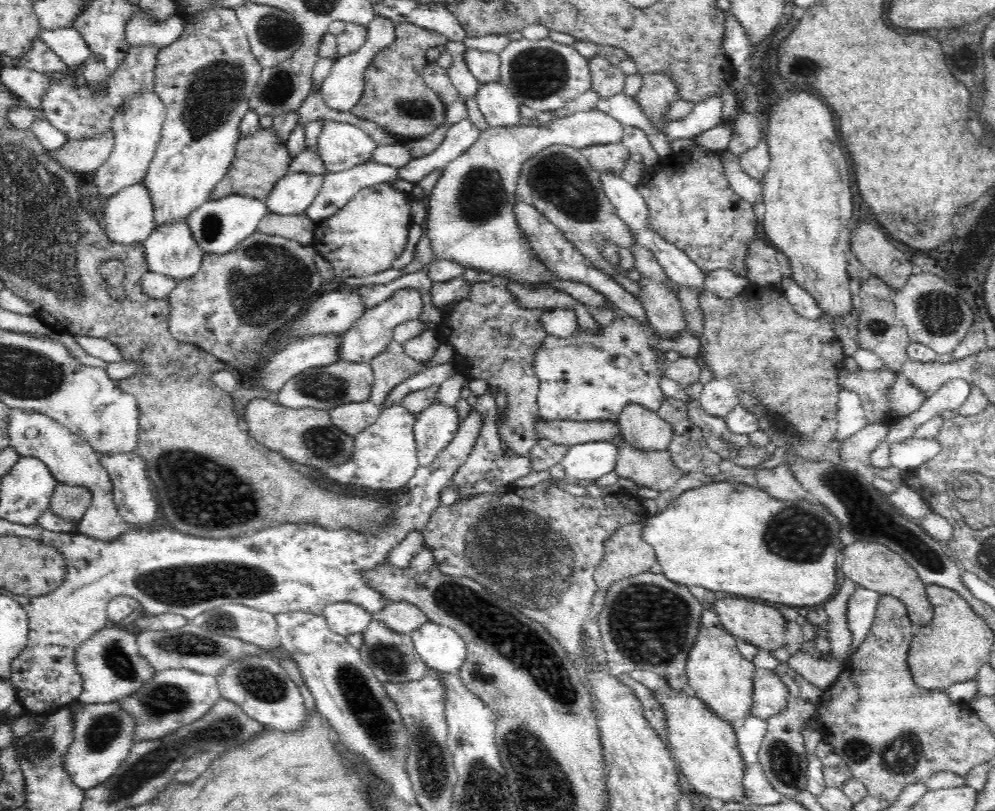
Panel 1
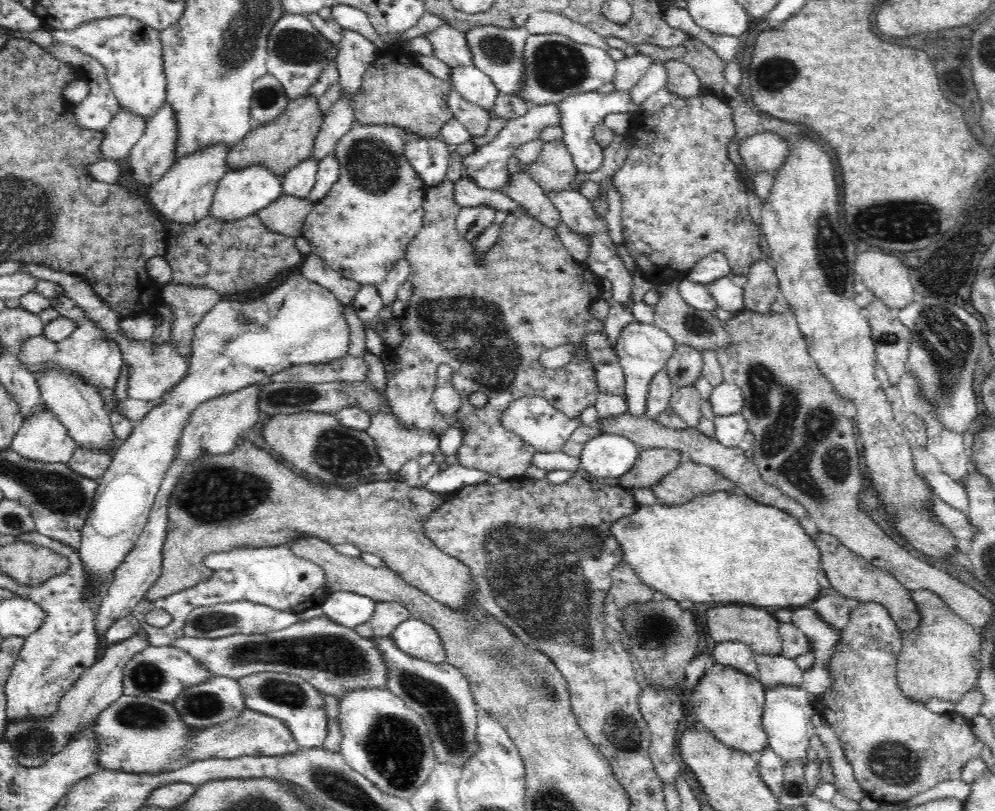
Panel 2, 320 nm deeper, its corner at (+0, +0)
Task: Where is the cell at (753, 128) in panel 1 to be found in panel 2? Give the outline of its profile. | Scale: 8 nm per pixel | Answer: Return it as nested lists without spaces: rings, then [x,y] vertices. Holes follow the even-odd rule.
[[[760,128],[756,134],[740,142],[738,155],[742,157],[745,168],[752,174],[758,172],[778,172],[788,156],[788,146],[778,134]]]

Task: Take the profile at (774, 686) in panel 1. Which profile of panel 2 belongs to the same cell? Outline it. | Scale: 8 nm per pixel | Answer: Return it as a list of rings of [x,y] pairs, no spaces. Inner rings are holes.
[[[758,655],[757,678],[766,689],[776,686],[792,686],[798,690],[804,689],[803,671],[792,658],[776,655]]]

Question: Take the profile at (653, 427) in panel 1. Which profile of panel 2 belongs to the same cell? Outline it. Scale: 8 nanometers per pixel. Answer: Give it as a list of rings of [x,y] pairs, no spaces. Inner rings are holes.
[[[670,447],[639,449],[634,466],[618,477],[619,485],[626,488],[651,488],[665,474],[674,470],[682,459],[682,452]]]

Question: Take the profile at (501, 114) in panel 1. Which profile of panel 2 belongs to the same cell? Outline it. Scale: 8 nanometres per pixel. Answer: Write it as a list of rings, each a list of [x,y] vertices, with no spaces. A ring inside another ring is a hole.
[[[475,64],[450,68],[449,81],[468,102],[487,111],[494,110],[499,93],[498,87],[494,85],[492,78]]]

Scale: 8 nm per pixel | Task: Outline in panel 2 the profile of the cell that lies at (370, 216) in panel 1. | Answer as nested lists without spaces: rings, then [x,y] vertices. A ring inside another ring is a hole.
[[[354,124],[354,126],[348,131],[348,133],[342,137],[335,151],[341,161],[342,171],[338,183],[332,187],[332,190],[328,193],[328,196],[324,198],[324,201],[316,203],[312,208],[311,214],[308,214],[303,226],[303,236],[309,241],[311,245],[311,252],[316,256],[319,256],[325,264],[334,271],[338,271],[343,278],[358,282],[362,285],[378,285],[381,284],[388,275],[388,272],[392,270],[393,266],[400,259],[405,258],[406,249],[410,241],[418,234],[421,227],[422,218],[424,218],[424,200],[427,187],[425,183],[416,175],[412,166],[406,161],[406,158],[402,157],[402,148],[408,144],[413,138],[418,139],[418,136],[408,134],[406,130],[397,128],[397,126],[380,125],[360,125]]]

